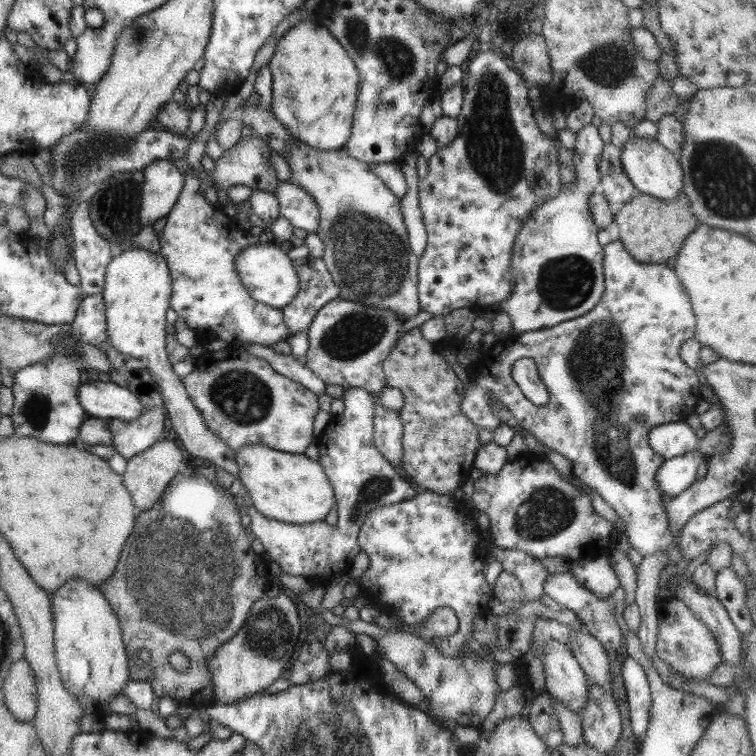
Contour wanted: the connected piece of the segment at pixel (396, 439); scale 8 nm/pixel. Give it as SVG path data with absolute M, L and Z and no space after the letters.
M371 394L374 398L374 417L372 443L374 447L393 466L400 464L402 455L402 428L397 411L385 410L379 401L379 394Z

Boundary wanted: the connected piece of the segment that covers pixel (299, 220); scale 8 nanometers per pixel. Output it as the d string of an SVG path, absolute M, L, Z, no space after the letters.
M279 182L272 195L277 199L278 216L286 218L288 223L306 233L314 233L318 225L318 208L313 199L299 185L291 182Z

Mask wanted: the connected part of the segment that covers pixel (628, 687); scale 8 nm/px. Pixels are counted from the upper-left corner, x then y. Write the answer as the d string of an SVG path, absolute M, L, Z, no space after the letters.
M632 657L624 658L620 667L620 678L625 688L631 732L638 739L643 738L651 704L650 688L644 668Z

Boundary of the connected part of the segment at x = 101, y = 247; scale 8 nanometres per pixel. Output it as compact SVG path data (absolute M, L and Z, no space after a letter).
M89 199L73 209L68 226L74 267L80 276L78 287L86 296L99 294L103 290L105 271L113 249L93 228L89 218Z

